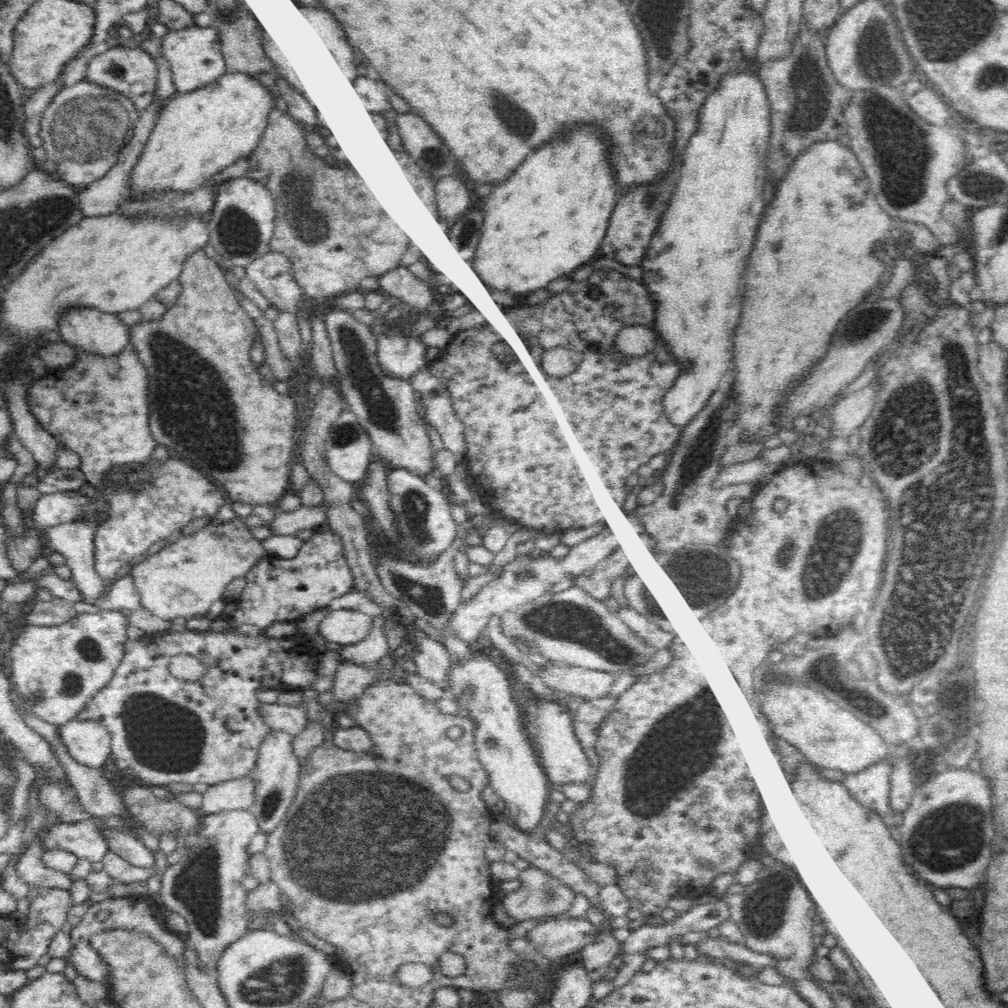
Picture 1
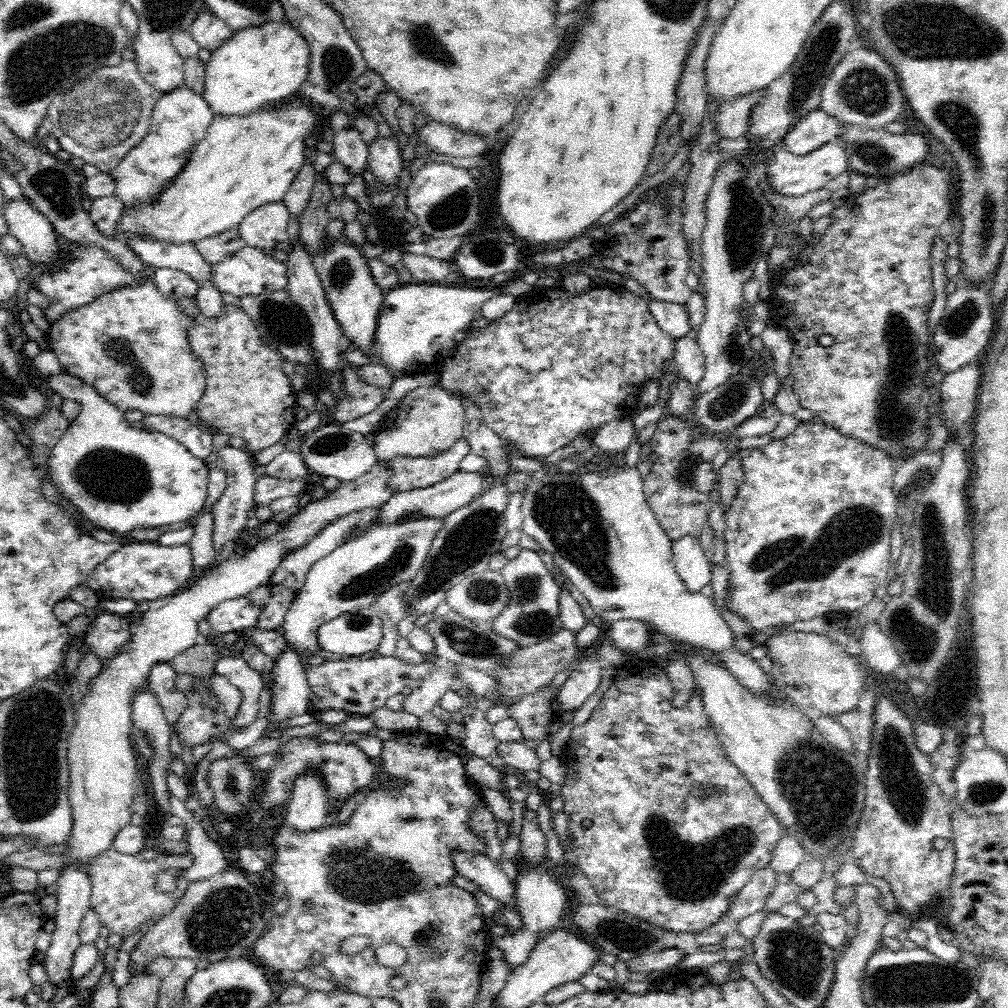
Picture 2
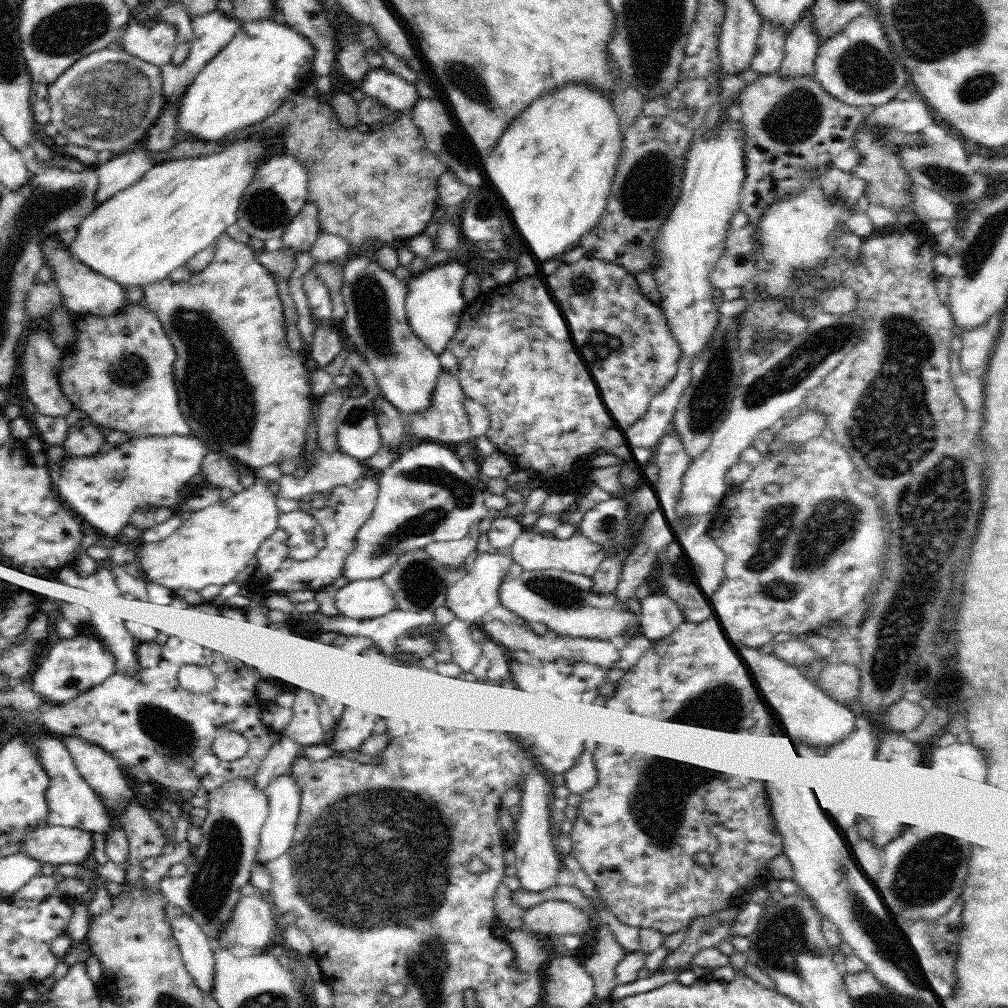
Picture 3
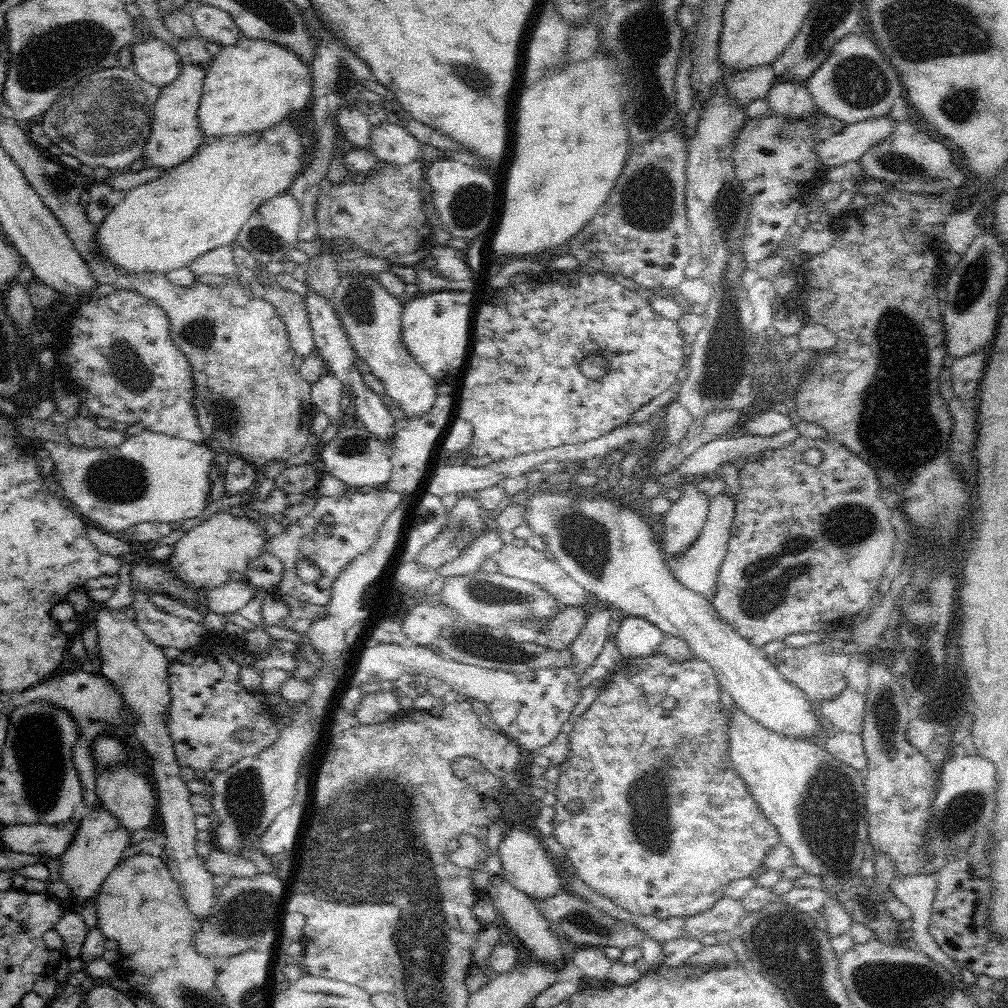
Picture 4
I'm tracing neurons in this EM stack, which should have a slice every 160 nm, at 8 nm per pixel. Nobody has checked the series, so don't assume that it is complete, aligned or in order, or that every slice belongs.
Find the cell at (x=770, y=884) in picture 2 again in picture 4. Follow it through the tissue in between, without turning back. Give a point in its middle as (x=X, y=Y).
(x=725, y=916)

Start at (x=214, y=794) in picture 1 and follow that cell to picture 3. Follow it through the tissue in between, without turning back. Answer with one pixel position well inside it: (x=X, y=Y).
(x=282, y=755)

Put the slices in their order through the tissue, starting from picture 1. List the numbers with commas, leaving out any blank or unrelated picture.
1, 3, 4, 2

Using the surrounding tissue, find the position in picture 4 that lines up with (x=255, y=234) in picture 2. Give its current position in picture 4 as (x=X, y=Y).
(x=262, y=236)

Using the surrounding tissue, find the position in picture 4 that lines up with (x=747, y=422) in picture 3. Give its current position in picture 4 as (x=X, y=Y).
(x=751, y=427)

